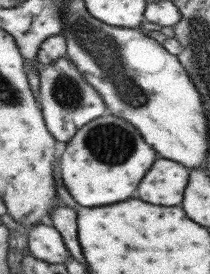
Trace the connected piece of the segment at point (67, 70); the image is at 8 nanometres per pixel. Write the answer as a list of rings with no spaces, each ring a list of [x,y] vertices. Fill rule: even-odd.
[[[66,56],[41,66],[39,79],[38,102],[42,106],[45,126],[60,142],[70,142],[82,126],[108,113],[102,95],[84,79],[84,75]]]

